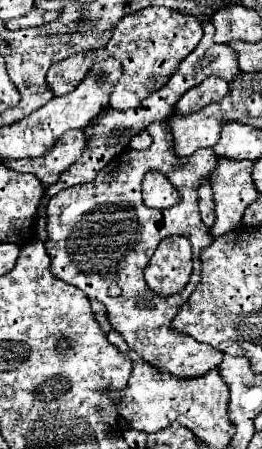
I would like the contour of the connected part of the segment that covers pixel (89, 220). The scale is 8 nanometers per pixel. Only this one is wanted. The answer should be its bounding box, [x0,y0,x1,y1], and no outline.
[45,123,223,379]

